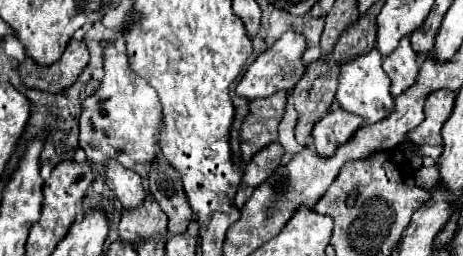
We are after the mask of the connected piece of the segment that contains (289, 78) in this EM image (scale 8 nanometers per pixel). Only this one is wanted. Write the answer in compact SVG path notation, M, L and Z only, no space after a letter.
M285 32L271 48L267 48L245 72L241 82L237 84L237 94L243 98L267 98L279 90L291 90L307 72L307 64L303 62L303 52L307 50L305 36L299 32Z

